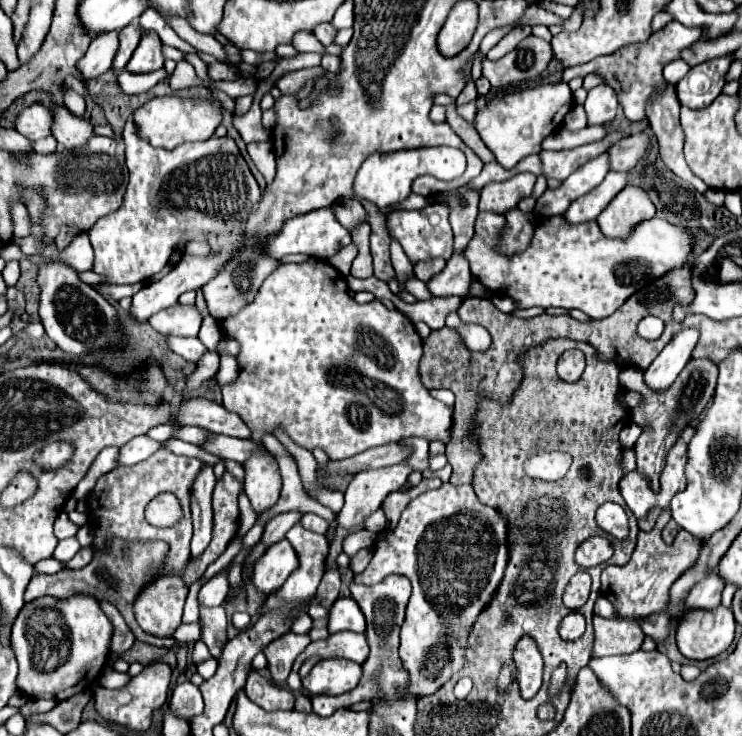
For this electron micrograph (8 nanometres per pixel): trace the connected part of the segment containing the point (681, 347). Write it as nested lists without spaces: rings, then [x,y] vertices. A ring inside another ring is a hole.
[[[686,327],[678,331],[672,341],[662,349],[662,353],[654,359],[654,363],[644,371],[644,381],[648,387],[654,391],[668,389],[684,365],[690,361],[692,351],[698,343],[698,329],[696,327]]]

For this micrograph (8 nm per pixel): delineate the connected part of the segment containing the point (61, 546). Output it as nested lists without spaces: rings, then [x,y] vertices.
[[[76,537],[60,540],[53,553],[53,557],[60,561],[69,561],[81,548]]]

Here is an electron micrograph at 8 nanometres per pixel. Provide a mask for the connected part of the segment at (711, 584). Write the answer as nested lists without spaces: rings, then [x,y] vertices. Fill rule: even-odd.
[[[714,569],[706,579],[702,579],[702,583],[692,587],[692,591],[686,597],[686,609],[692,609],[692,607],[714,609],[714,607],[718,607],[724,585],[726,585],[726,581]]]

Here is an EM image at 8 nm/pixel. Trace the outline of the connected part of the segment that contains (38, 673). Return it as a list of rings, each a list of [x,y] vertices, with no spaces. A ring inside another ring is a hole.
[[[86,595],[56,601],[40,597],[22,607],[12,627],[12,649],[20,665],[16,679],[18,691],[30,699],[64,701],[82,687],[96,683],[112,645],[114,627],[98,607],[98,601]],[[66,641],[70,643],[66,657]]]

